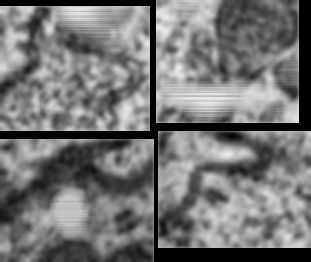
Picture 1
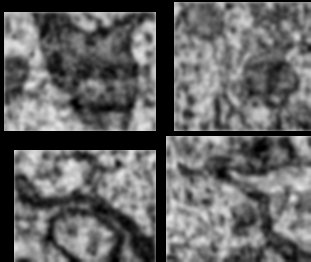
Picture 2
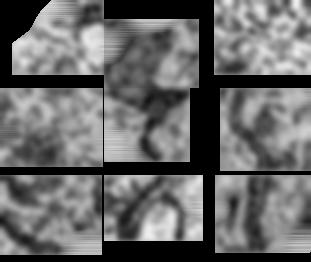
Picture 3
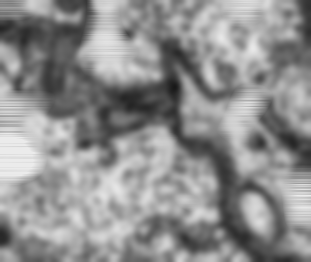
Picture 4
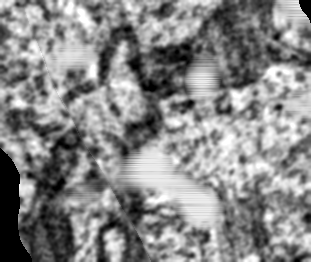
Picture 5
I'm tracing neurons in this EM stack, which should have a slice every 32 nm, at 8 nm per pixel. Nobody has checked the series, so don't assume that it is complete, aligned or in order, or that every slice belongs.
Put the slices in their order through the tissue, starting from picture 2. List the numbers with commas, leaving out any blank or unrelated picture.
2, 3, 4, 5, 1

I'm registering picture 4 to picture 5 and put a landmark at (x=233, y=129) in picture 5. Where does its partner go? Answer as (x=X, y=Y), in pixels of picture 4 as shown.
(x=107, y=182)

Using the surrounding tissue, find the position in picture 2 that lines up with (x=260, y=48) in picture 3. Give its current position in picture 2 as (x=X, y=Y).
(x=174, y=168)

